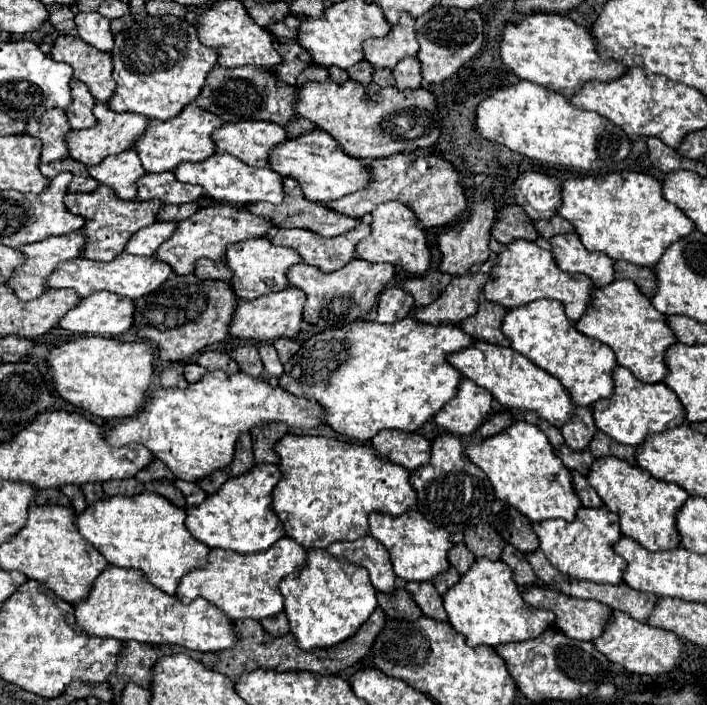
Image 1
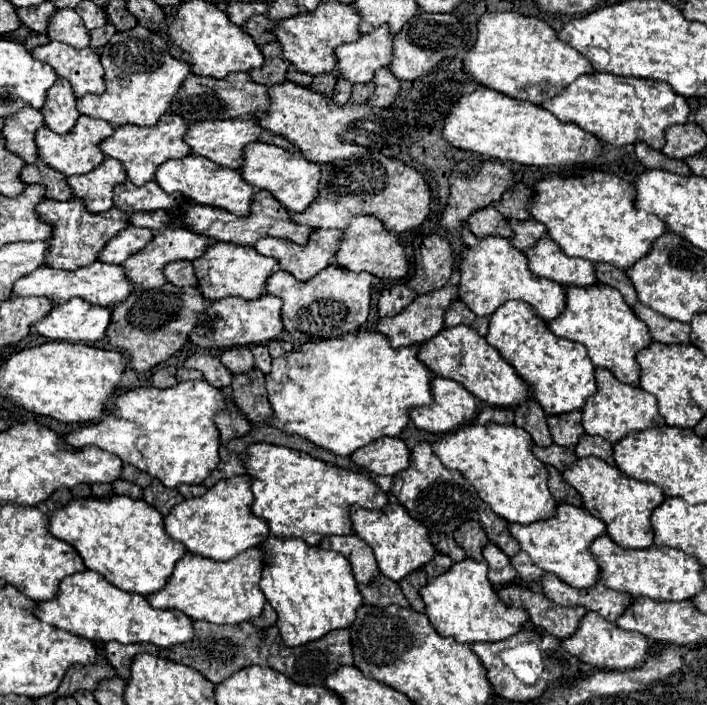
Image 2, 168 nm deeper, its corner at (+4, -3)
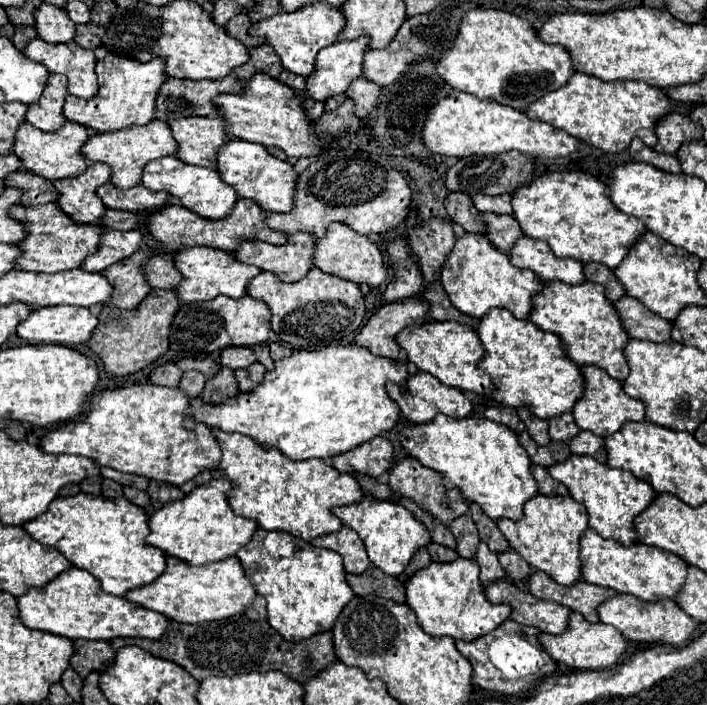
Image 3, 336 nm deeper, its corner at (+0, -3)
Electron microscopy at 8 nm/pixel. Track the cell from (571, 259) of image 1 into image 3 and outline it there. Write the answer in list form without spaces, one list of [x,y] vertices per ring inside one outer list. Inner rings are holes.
[[[524,236],[516,240],[514,248],[510,250],[510,262],[518,268],[532,270],[546,282],[562,280],[566,284],[582,284],[584,266],[572,258],[558,258],[544,240],[536,240]]]

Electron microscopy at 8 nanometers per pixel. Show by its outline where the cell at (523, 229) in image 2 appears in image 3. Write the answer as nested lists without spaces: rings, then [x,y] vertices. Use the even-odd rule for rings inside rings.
[[[486,212],[484,214],[486,222],[488,222],[488,232],[486,236],[490,238],[492,244],[496,244],[496,248],[500,248],[502,252],[508,252],[512,248],[512,244],[516,244],[514,240],[524,236],[518,220],[514,216],[504,216],[504,214],[492,214]]]

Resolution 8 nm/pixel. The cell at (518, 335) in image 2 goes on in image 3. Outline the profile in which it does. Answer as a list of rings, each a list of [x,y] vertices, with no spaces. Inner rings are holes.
[[[492,308],[484,314],[476,332],[486,348],[480,368],[490,374],[496,386],[496,392],[492,394],[496,402],[512,408],[526,406],[536,416],[548,420],[570,412],[576,400],[584,396],[586,380],[582,366],[576,366],[574,360],[568,358],[562,340],[556,334],[540,330],[530,320],[518,320],[506,308]]]

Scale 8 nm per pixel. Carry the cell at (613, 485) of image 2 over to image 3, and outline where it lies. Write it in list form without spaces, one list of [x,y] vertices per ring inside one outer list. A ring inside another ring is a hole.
[[[570,456],[566,462],[554,464],[548,468],[550,476],[564,486],[568,486],[572,498],[586,506],[590,516],[590,528],[596,530],[602,538],[632,546],[636,542],[634,518],[644,512],[656,498],[654,488],[626,470],[614,470],[608,464],[600,464],[592,456]]]

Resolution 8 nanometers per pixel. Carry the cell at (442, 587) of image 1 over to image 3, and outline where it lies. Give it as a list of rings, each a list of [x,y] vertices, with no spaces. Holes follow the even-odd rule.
[[[428,544],[428,552],[430,552],[432,562],[452,562],[458,558],[456,550],[450,550],[450,548],[440,546],[440,544]]]

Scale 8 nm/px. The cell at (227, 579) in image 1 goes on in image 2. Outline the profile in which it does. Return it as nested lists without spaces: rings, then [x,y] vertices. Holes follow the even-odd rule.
[[[258,546],[242,552],[228,562],[184,554],[176,562],[176,568],[166,586],[146,596],[146,600],[152,608],[174,608],[184,612],[192,620],[206,620],[214,624],[240,624],[244,620],[254,620],[256,616],[260,616],[266,604],[266,598],[258,588],[260,568],[264,566],[262,558],[264,556]]]

